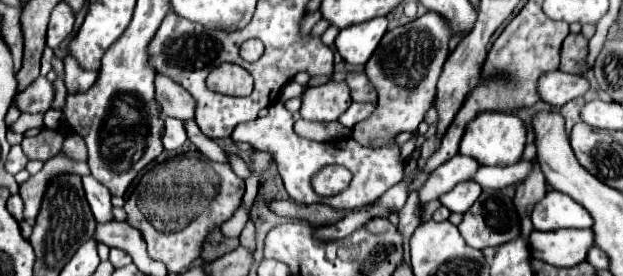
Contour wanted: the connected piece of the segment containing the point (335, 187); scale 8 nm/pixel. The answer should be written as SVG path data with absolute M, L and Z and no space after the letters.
M329 165L325 171L313 175L313 191L321 197L333 197L351 183L351 173L341 165Z

